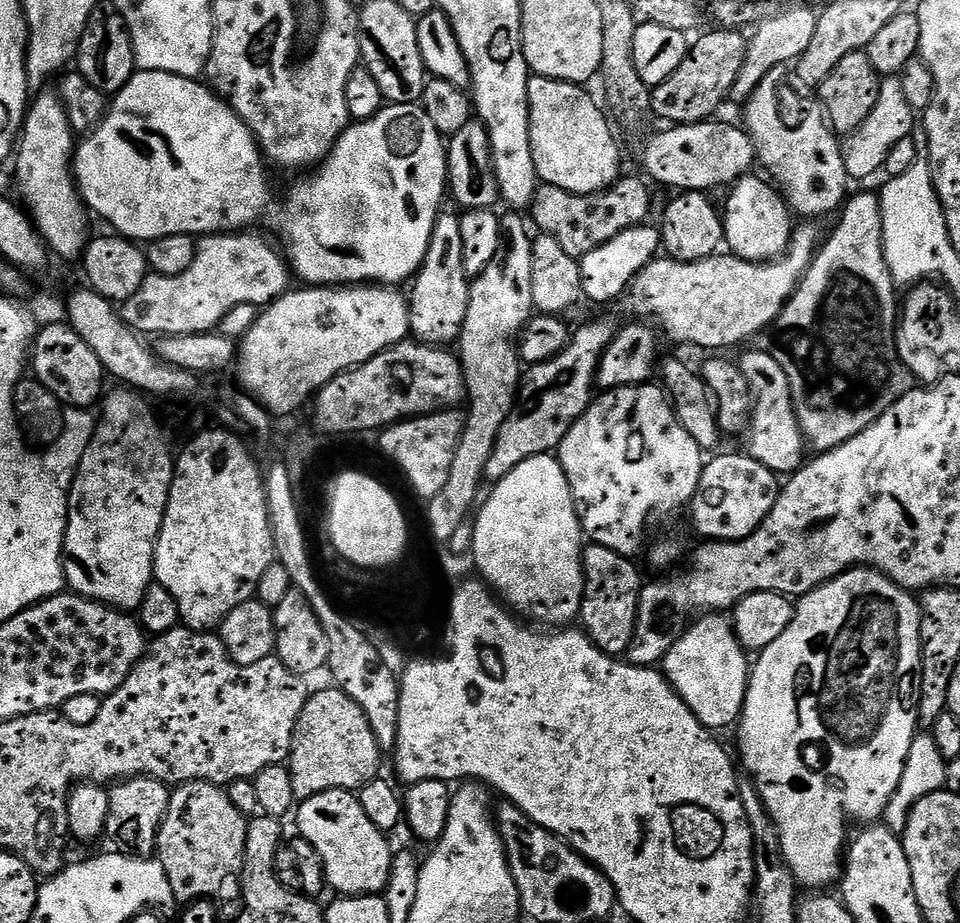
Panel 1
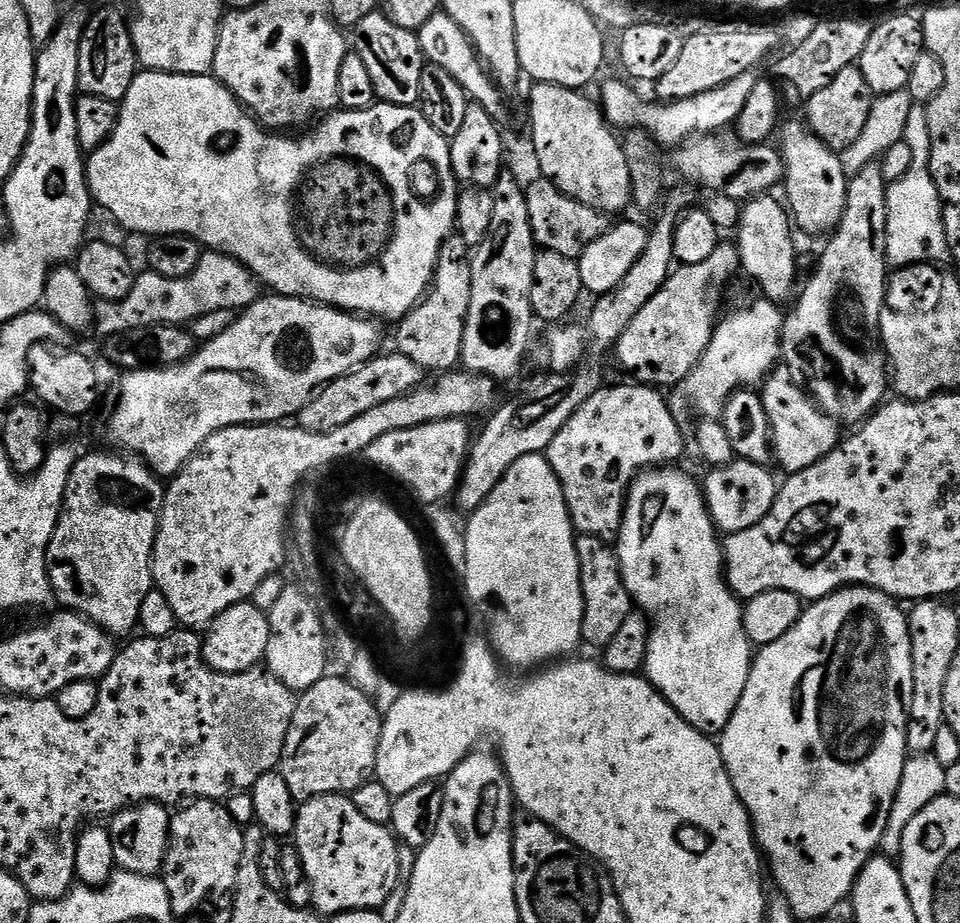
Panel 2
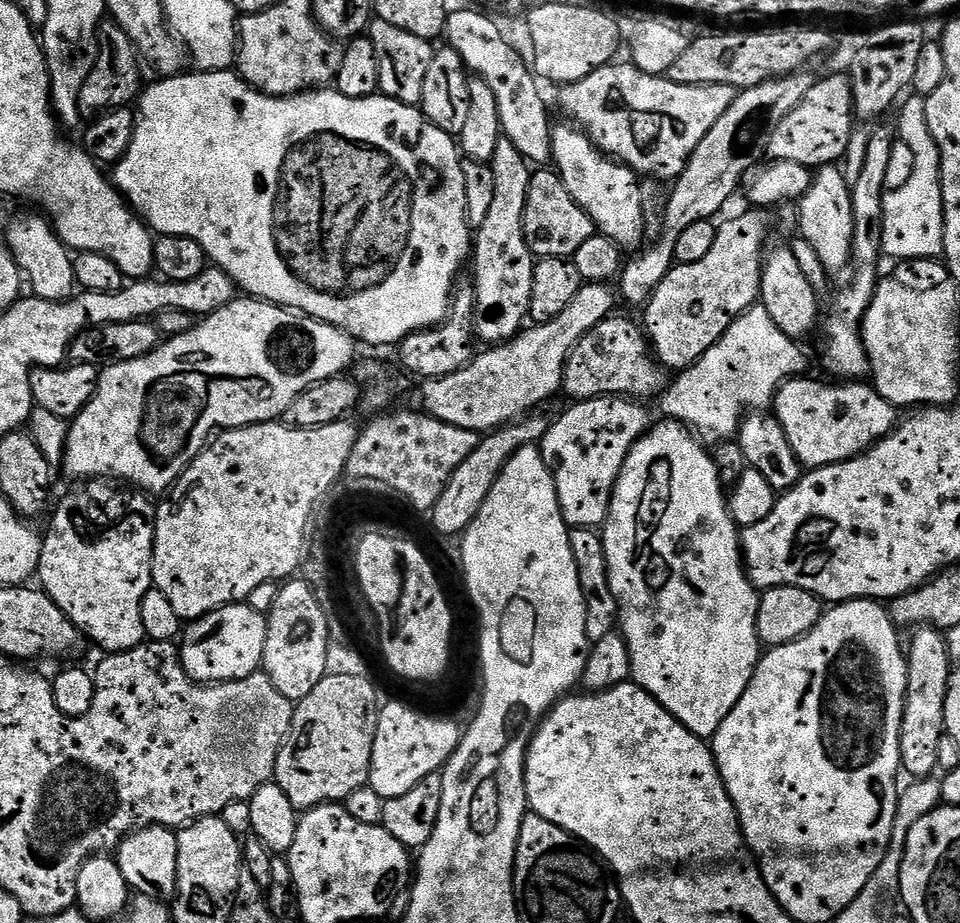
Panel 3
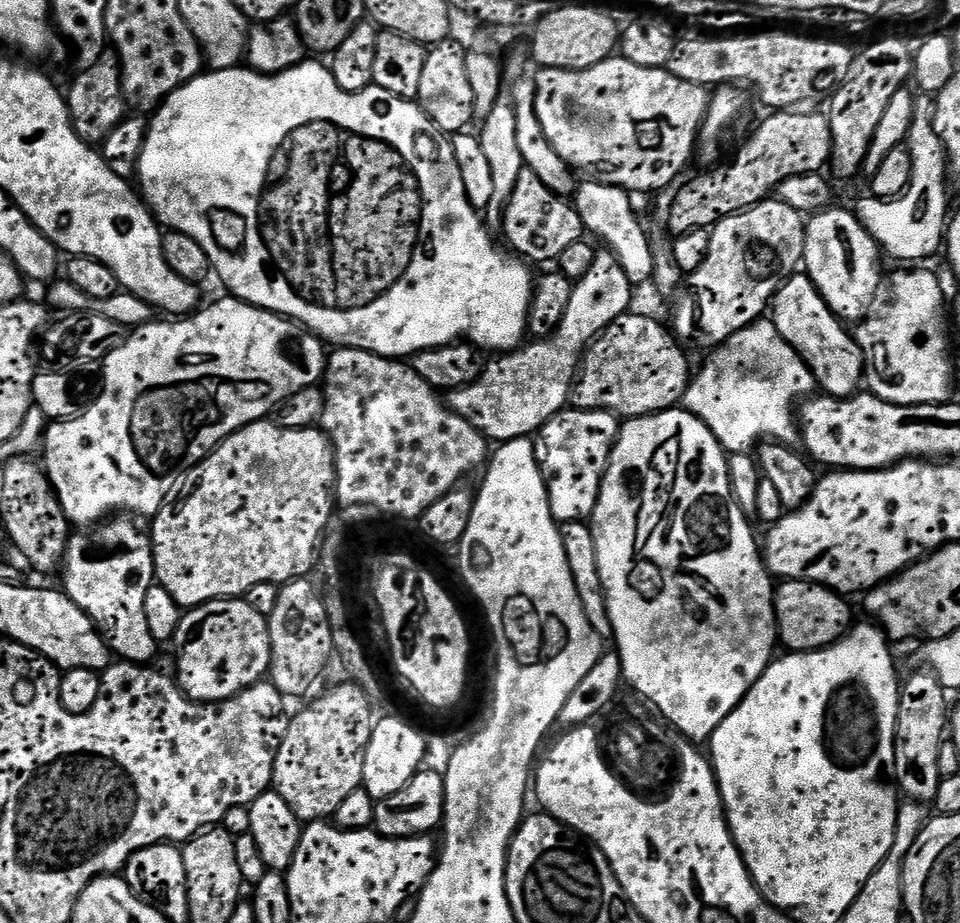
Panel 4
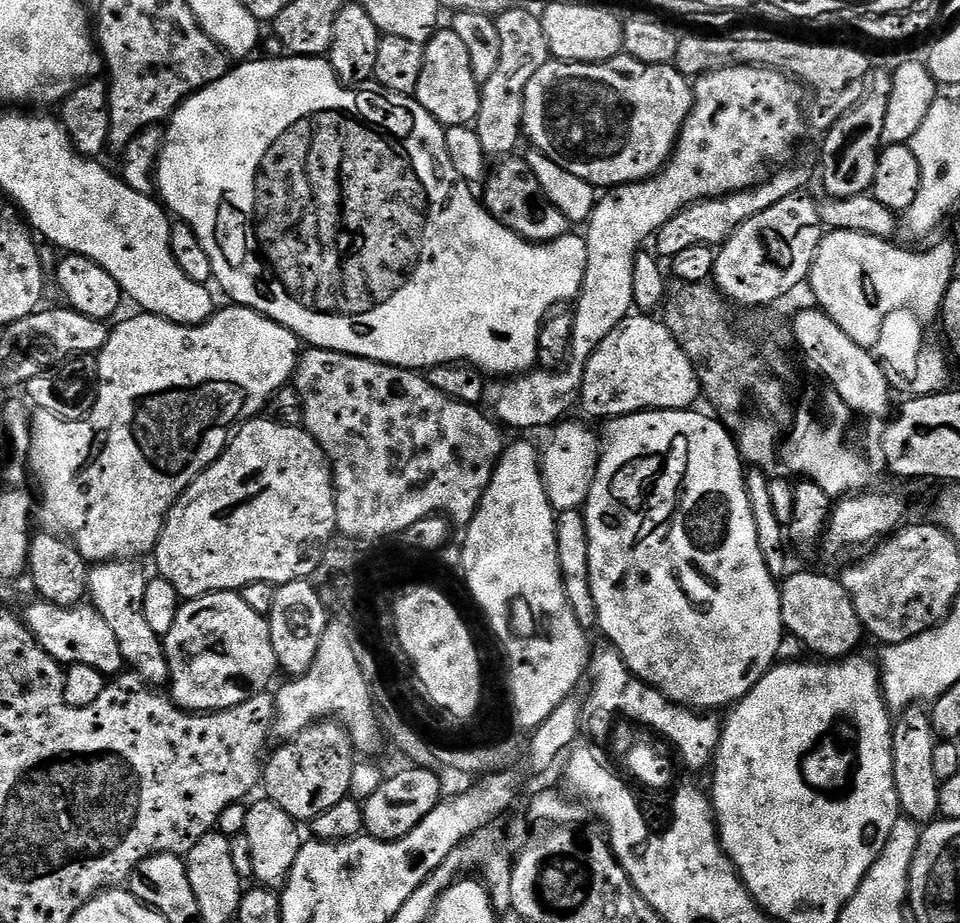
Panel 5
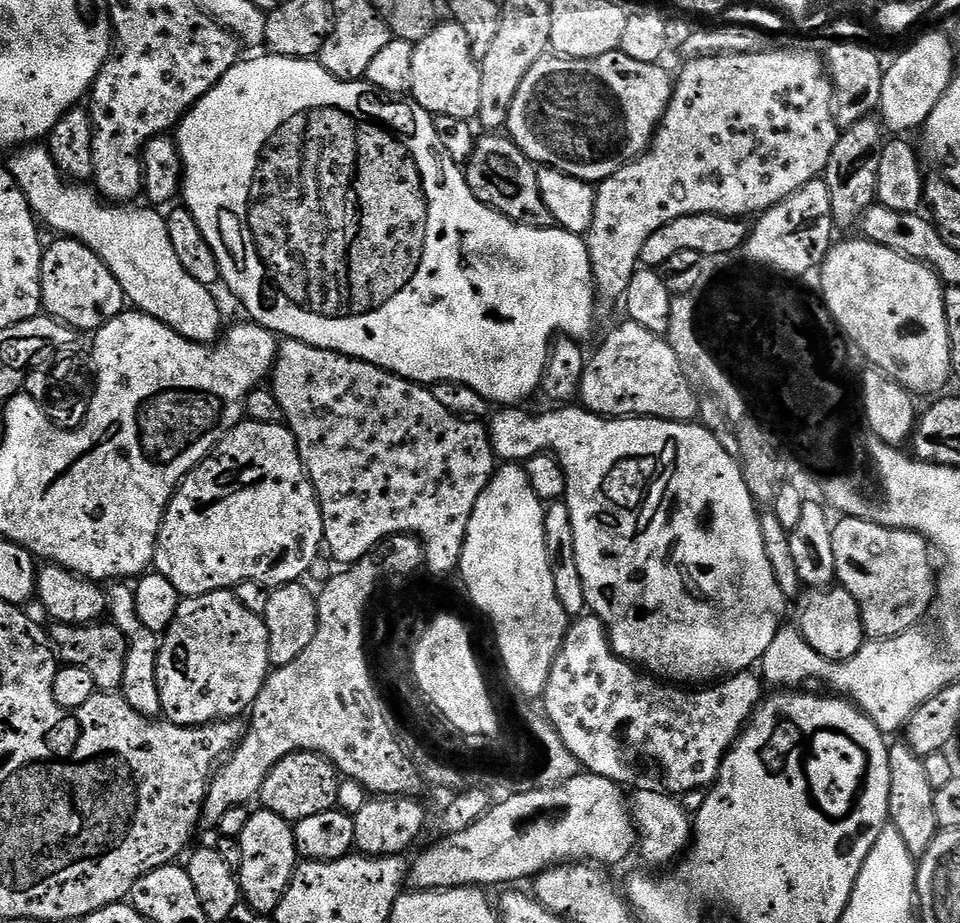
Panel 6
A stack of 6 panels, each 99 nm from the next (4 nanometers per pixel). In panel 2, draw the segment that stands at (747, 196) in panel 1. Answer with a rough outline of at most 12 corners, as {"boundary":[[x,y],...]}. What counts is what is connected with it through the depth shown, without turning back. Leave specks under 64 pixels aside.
{"boundary":[[772,194],[743,205],[740,267],[763,299],[797,291],[790,212]]}

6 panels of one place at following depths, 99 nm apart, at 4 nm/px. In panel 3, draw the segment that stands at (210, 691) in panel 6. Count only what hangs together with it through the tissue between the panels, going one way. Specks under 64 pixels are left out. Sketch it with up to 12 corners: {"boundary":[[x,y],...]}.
{"boundary":[[227,604],[183,629],[197,684],[261,671],[268,617]]}

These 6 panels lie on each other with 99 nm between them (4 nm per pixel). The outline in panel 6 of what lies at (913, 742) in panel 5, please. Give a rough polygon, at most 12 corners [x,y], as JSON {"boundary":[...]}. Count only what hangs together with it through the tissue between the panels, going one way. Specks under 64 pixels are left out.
{"boundary":[[893,743],[890,824],[917,858],[941,831],[923,759]]}

